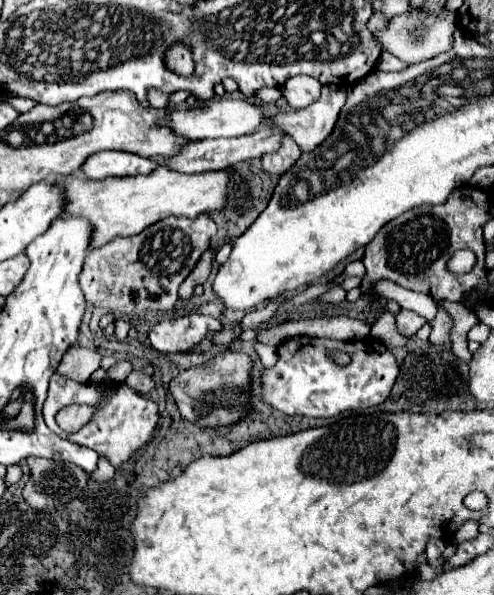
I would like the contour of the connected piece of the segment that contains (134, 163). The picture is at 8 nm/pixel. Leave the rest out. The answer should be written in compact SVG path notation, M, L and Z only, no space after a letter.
M100 152L92 154L82 164L82 176L90 180L104 180L104 178L122 178L122 176L138 176L150 174L156 166L148 158L140 158L128 152Z

